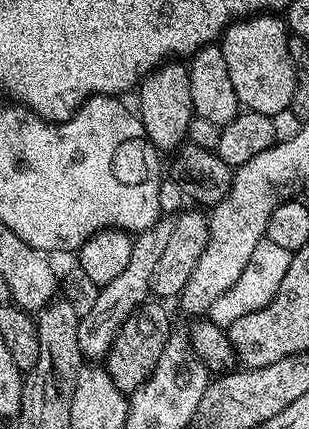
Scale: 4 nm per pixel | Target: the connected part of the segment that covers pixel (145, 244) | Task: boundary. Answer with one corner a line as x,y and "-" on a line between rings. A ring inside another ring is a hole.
162,219
133,237
131,260
127,262
127,268
116,279
111,279
111,283
98,288
97,298
91,311
87,311
87,315
80,317
79,351
82,358
104,358
109,352
119,327
123,327
125,320
137,310
138,305
144,305
150,300
155,267
163,256
163,251
167,251
167,239
171,239
172,230
173,221

